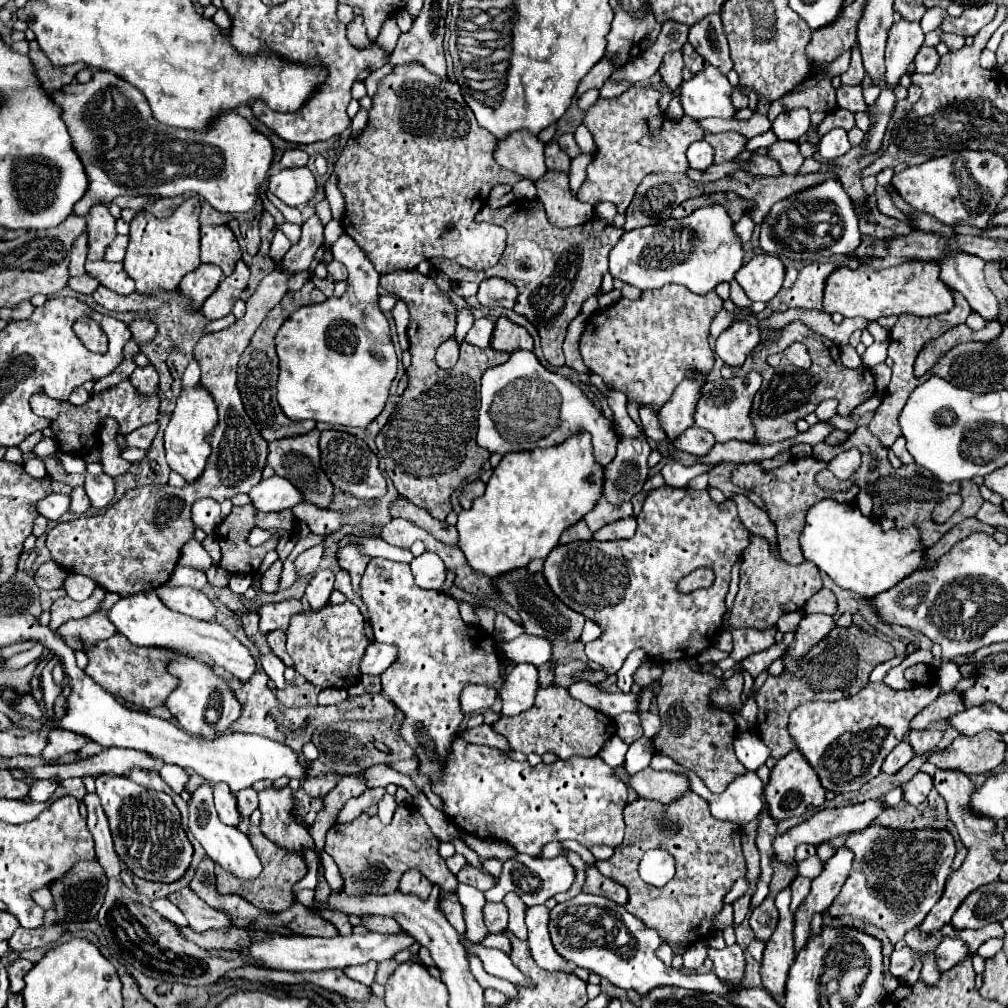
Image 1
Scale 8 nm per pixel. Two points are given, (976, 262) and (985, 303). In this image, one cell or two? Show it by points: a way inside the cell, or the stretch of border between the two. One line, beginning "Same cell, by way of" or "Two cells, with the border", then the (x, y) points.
Same cell, by way of (972, 283)

